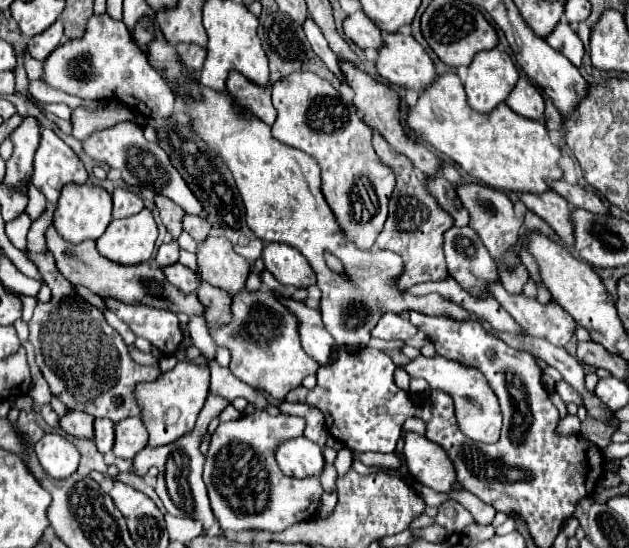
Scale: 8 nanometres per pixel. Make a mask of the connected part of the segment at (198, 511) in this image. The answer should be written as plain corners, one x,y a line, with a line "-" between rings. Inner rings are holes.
208,393
208,399
200,411
198,423
194,427
194,431
190,435
184,435
182,439
170,443
170,445
162,445
162,447
146,447
142,449
132,463
132,473
138,477
144,477
148,473
148,469
152,465
156,465
160,469
158,473
158,483
156,483
156,495
160,497
164,509
174,515
174,517
192,517
196,521
202,521
204,527
208,529
216,519
212,515
210,503
208,503
208,493
206,493
206,485
202,481
202,467
204,467
204,455
200,453
200,437
206,433
208,423
218,417
226,407
230,405
230,401
226,401
220,395

